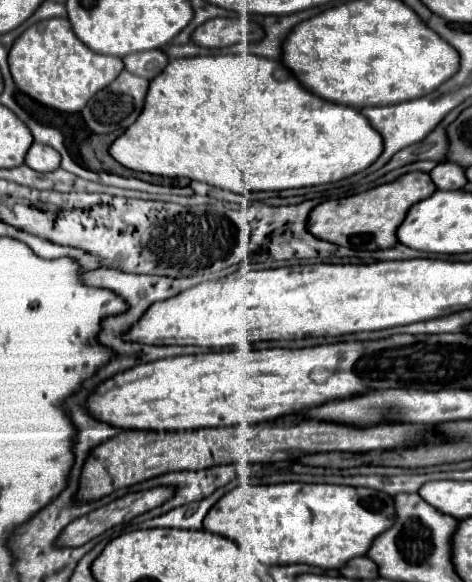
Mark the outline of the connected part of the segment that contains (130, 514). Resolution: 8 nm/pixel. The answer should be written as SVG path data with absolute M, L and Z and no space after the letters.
M158 486L154 492L128 492L122 498L112 500L110 504L92 510L88 516L82 516L64 528L58 544L62 546L82 546L92 538L100 536L112 526L124 524L156 506L162 506L174 496L174 488Z

